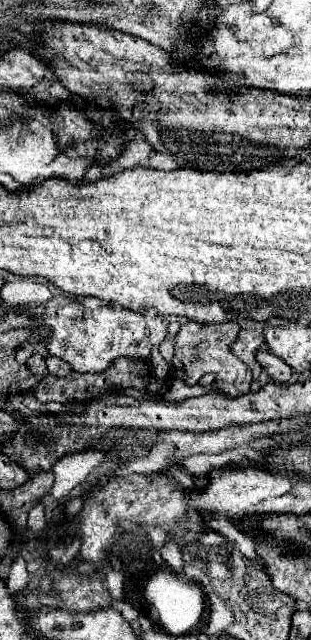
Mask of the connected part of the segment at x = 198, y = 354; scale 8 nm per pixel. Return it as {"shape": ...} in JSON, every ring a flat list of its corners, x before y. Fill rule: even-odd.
{"shape":[[236,321,210,325,210,323,184,323,174,343,174,359,172,359,172,375,184,379,188,385,196,385,198,379,206,373,216,375,216,391,226,397,240,397,248,393,252,383,250,369,232,353,232,341,236,341,240,333,240,325]]}

